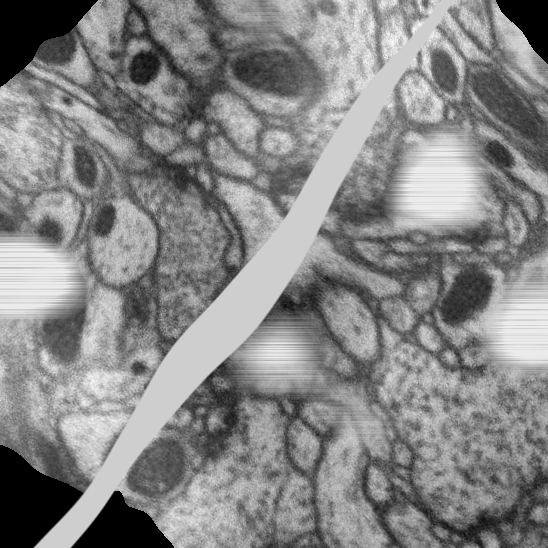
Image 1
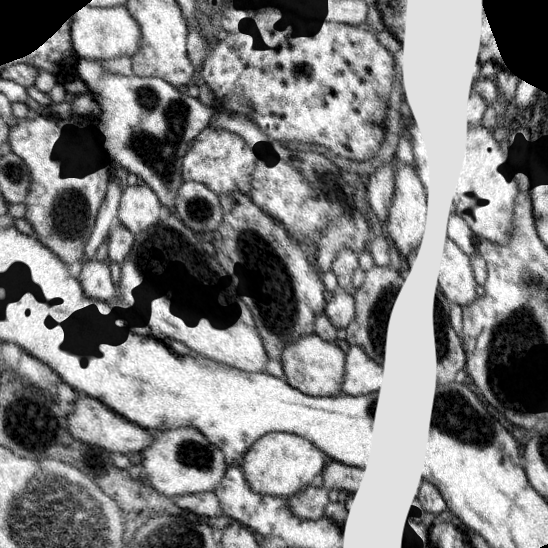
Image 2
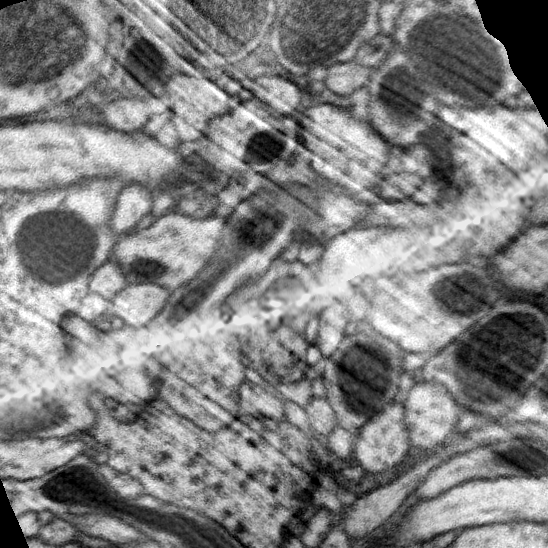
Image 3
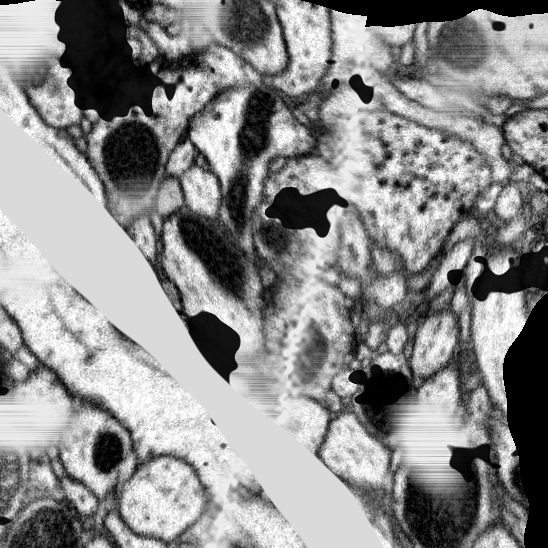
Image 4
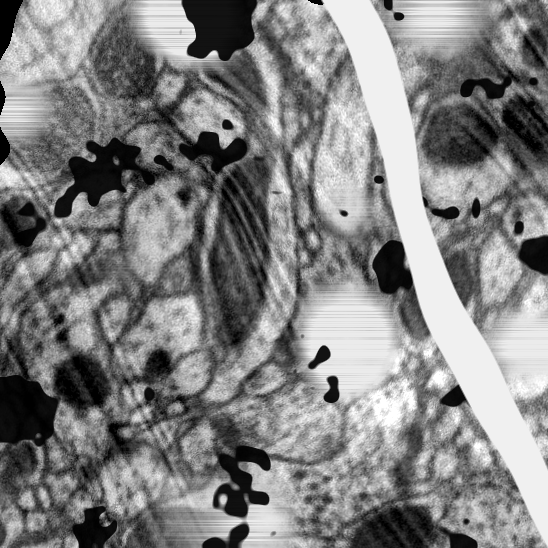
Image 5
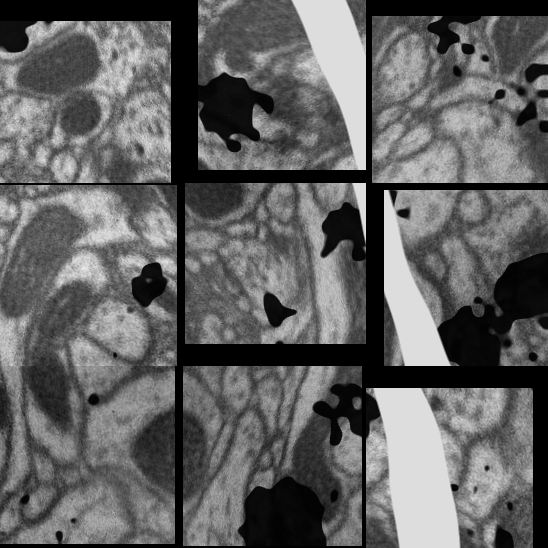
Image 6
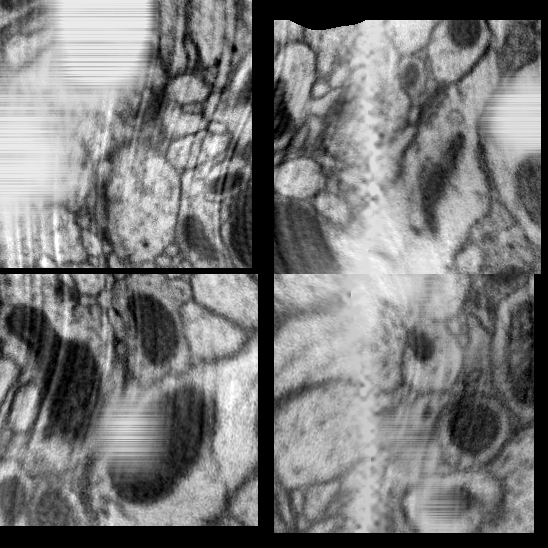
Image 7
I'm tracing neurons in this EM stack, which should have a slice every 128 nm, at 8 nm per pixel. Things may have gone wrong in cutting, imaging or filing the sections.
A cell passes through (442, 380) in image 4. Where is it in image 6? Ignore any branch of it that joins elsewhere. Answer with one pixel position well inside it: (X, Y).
(97, 368)

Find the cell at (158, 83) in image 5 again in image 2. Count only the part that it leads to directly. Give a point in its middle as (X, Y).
(239, 543)

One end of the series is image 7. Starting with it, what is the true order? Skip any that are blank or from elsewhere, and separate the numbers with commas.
7, 2, 4, 3, 5, 6, 1

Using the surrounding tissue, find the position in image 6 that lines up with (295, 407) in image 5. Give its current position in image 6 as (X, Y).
(238, 190)

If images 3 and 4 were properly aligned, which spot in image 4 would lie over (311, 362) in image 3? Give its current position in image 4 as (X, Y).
(360, 355)

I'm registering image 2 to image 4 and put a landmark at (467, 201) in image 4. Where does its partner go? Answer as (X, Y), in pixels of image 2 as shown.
(377, 107)

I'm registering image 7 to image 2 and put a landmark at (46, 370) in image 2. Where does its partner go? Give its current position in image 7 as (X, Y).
(467, 254)

